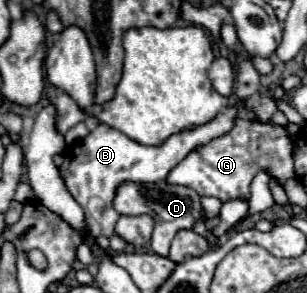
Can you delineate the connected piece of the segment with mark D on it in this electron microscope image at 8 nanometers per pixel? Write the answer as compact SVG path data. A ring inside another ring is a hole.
M164 181L152 183L152 185L140 185L140 183L124 183L118 187L118 193L114 197L114 207L120 215L150 215L154 219L154 233L152 233L152 249L154 253L168 257L170 243L174 235L182 229L192 229L196 221L206 221L200 195L190 187L180 185L168 185Z

